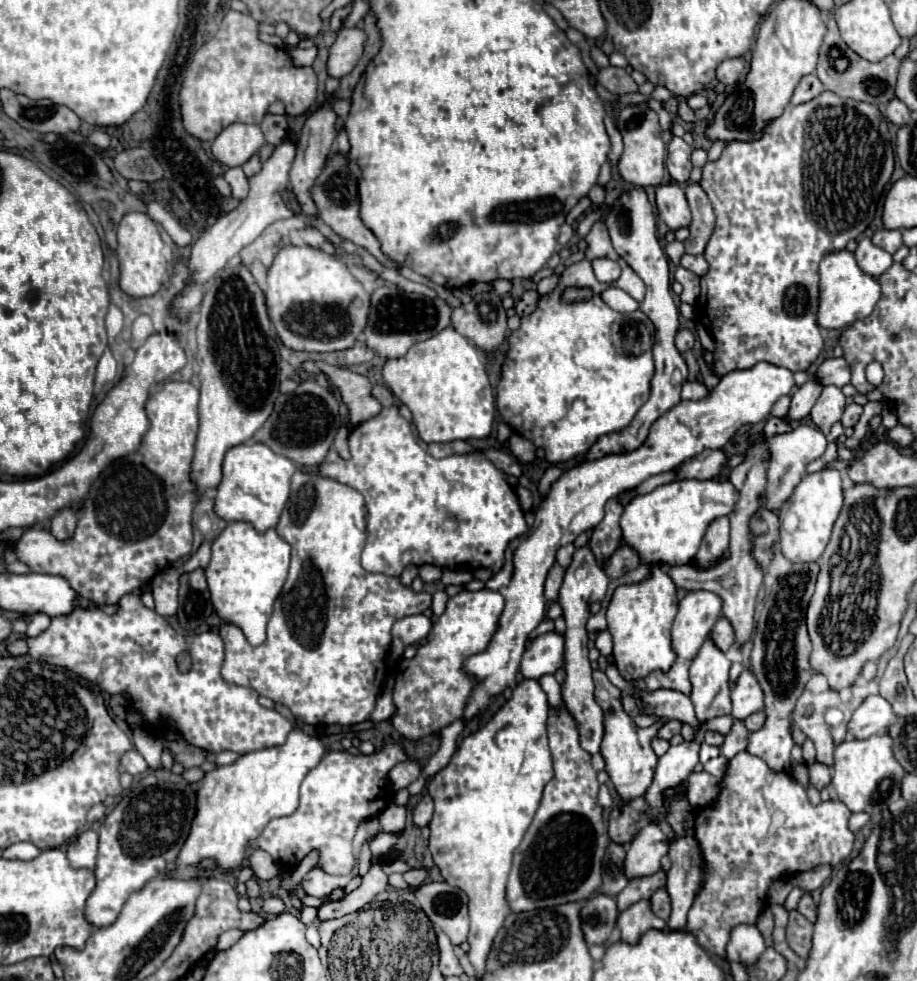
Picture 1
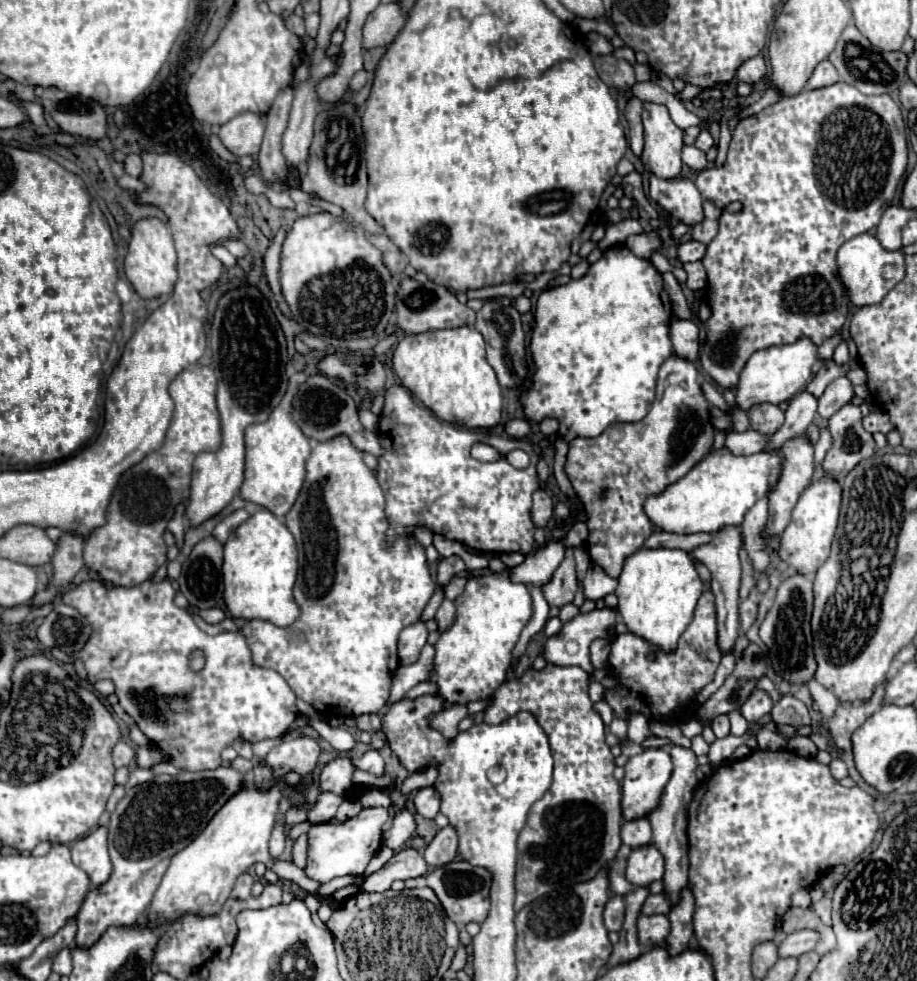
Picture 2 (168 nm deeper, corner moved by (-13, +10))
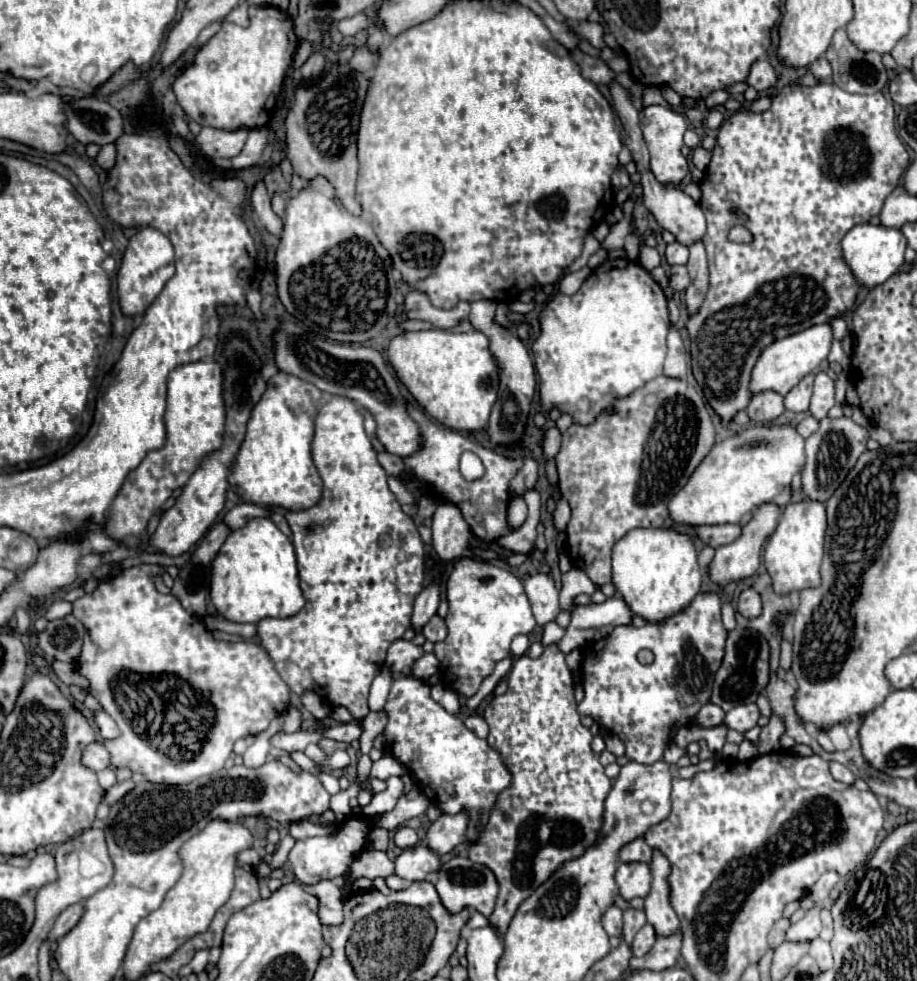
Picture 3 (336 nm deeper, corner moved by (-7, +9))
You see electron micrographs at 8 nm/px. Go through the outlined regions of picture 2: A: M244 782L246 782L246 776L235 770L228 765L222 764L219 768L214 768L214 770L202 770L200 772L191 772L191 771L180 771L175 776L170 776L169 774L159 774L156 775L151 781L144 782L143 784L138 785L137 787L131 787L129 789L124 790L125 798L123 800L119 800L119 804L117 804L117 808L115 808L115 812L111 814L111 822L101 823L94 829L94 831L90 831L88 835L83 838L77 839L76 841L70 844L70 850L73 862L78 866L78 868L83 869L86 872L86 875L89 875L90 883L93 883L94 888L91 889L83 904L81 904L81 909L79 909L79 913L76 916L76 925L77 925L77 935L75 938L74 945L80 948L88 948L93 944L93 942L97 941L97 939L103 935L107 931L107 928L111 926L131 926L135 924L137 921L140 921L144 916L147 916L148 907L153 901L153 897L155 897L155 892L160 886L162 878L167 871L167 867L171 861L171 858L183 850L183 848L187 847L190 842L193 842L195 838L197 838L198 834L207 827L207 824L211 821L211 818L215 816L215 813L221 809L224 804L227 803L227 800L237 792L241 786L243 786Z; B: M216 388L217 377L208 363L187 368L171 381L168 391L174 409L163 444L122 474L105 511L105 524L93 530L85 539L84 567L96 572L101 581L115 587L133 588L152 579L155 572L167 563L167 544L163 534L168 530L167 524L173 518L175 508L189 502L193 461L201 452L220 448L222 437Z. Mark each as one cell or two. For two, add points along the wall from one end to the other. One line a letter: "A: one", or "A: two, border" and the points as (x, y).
A: two, border (106, 823), (107, 851), (111, 862), (111, 871), (104, 882), (94, 887)
B: one

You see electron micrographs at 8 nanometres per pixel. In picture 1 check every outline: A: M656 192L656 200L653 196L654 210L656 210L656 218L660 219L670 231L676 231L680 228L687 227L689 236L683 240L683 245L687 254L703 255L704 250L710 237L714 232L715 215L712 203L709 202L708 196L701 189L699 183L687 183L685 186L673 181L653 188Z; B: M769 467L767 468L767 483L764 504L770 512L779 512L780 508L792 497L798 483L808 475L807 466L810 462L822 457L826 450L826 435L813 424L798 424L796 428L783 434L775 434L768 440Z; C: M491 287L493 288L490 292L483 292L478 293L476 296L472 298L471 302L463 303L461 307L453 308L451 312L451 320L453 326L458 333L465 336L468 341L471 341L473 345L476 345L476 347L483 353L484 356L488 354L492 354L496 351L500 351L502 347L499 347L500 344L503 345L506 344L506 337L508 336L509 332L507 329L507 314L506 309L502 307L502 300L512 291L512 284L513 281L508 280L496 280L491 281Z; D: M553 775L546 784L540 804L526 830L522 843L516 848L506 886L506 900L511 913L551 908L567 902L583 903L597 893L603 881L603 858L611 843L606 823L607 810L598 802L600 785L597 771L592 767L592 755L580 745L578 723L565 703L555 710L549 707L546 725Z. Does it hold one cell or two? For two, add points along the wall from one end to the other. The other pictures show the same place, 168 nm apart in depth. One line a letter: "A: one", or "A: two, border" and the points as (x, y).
A: two, border (684, 186), (685, 197), (690, 210), (690, 220), (687, 226)
B: one
C: one
D: one

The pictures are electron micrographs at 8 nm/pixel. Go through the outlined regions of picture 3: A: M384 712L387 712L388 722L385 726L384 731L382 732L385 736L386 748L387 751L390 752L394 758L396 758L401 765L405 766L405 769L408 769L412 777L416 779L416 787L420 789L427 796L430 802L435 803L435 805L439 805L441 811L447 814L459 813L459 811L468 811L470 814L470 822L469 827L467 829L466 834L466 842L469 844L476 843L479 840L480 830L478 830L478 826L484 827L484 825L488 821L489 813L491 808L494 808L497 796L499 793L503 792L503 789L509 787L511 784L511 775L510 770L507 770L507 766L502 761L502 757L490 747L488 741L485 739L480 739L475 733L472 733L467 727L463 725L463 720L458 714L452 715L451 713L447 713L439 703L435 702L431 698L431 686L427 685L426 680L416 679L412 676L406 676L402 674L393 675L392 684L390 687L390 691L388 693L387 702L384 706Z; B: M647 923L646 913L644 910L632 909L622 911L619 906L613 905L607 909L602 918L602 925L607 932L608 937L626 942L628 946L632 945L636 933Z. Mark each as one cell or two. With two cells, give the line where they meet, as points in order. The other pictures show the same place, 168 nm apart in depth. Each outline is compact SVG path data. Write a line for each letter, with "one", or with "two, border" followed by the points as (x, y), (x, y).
A: one
B: two, border (623, 911), (622, 925), (620, 939)

